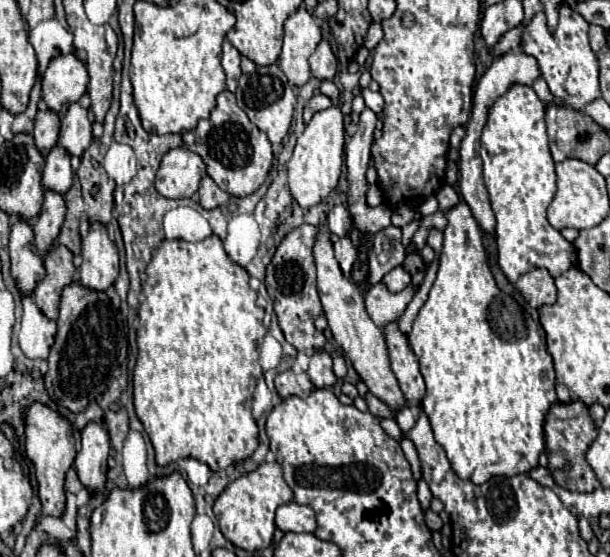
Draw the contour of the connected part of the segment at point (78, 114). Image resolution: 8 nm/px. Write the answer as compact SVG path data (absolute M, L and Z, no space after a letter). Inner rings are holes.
M74 102L60 118L62 118L62 130L60 130L58 144L66 148L72 156L82 156L82 152L94 140L88 110L82 108L78 102Z

